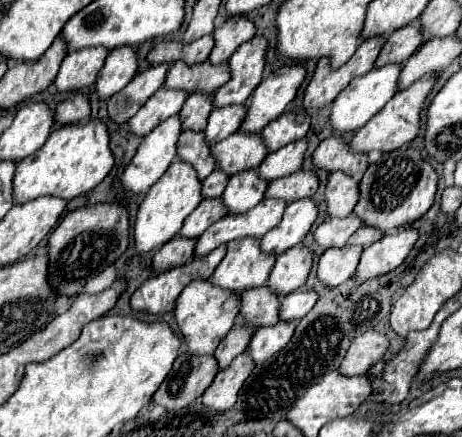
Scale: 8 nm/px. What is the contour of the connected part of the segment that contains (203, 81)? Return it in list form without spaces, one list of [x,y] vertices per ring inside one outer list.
[[[175,62],[167,72],[163,88],[185,90],[189,94],[193,92],[213,94],[227,80],[229,80],[229,70],[225,70],[225,64],[213,66],[209,62],[201,62],[197,66],[187,66],[185,62]]]

